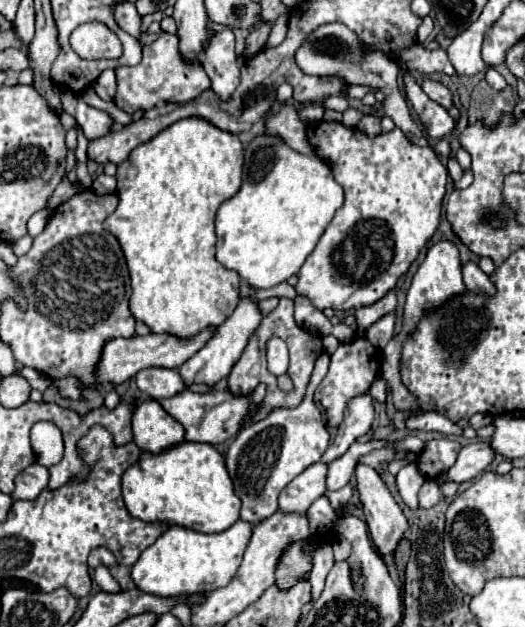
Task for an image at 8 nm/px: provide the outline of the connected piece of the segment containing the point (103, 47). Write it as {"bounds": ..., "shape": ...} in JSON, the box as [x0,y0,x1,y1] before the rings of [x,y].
{"bounds":[70,21,122,59],"shape":[[[88,21],[76,27],[70,37],[70,45],[84,59],[114,59],[122,53],[120,39],[116,35],[110,35],[110,27],[100,21]]]}

